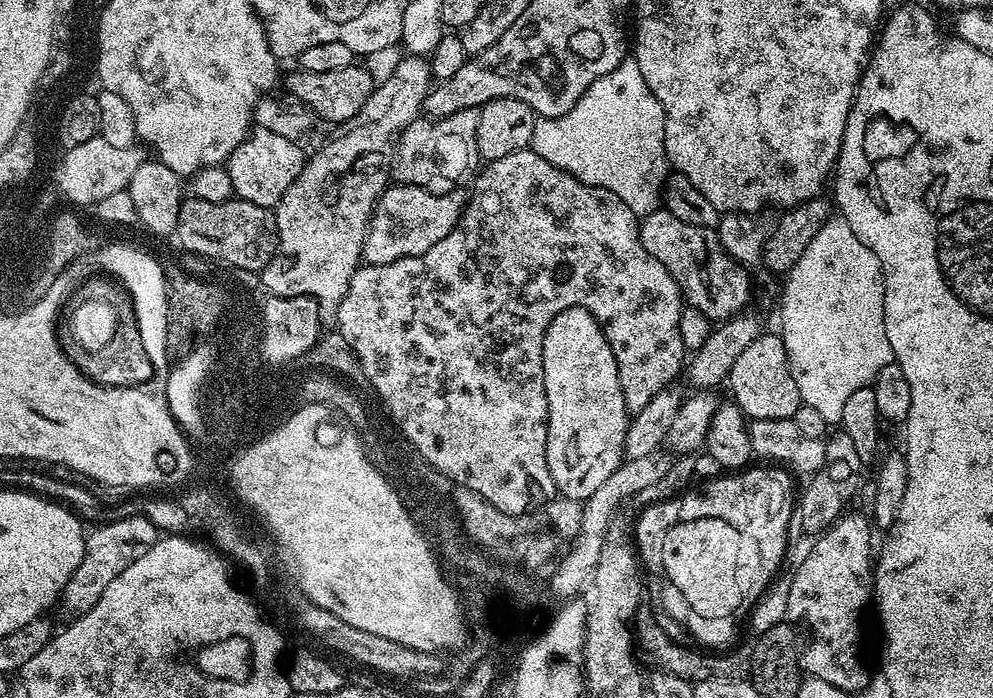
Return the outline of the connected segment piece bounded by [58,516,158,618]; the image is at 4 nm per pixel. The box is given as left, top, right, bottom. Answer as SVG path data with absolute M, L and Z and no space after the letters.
M145 516L130 517L128 520L93 527L84 541L82 562L78 562L78 570L74 570L70 582L66 582L60 594L58 608L68 618L85 616L96 605L106 586L110 586L110 582L114 582L114 578L118 578L118 574L122 574L122 570L130 566L130 562L142 558L142 554L146 554L146 550L150 550L150 546L154 546L157 539L157 528Z

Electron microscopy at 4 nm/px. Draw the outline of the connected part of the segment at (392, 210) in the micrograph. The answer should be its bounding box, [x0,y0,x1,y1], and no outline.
[364,183,466,264]

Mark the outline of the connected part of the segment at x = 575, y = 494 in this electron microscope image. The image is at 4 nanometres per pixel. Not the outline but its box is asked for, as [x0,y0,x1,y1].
[542,306,630,501]

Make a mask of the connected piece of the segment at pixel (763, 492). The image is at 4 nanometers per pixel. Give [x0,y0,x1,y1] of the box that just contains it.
[678,466,794,565]

